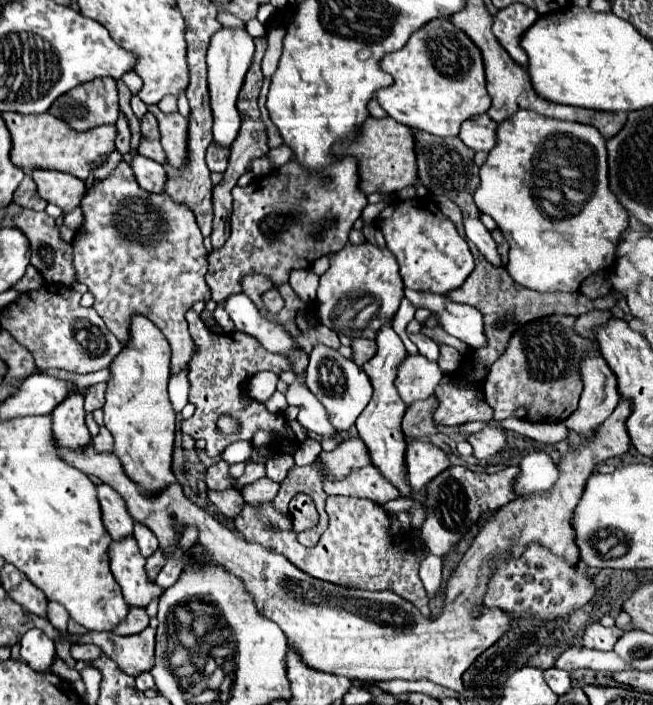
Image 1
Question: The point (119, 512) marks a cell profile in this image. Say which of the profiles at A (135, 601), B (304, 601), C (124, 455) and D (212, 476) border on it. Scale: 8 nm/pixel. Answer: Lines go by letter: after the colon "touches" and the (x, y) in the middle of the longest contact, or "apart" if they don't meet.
A: touches (122, 539)
B: touches (122, 499)
C: apart
D: apart

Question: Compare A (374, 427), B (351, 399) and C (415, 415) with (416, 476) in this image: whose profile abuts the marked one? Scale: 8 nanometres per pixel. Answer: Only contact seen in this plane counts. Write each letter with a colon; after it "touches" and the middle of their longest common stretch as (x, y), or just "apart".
A: touches (404, 454)
B: apart
C: touches (419, 439)

